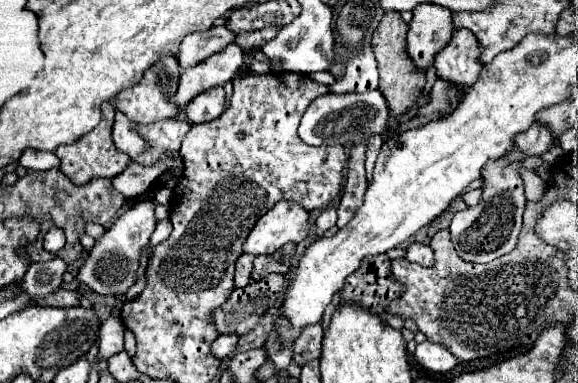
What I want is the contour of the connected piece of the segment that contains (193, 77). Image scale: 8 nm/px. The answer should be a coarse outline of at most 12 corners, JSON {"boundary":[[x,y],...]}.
{"boundary":[[235,44],[183,72],[173,96],[183,110],[193,96],[223,86],[243,68]]}

